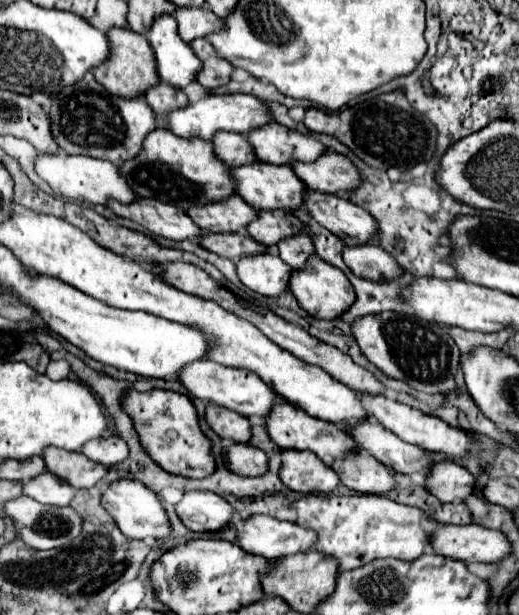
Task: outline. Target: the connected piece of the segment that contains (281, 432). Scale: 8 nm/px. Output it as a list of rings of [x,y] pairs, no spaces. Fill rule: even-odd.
[[[277,402],[277,408],[269,412],[265,420],[265,430],[269,438],[279,446],[279,448],[293,448],[293,450],[311,450],[317,454],[325,464],[329,464],[329,458],[343,458],[355,444],[353,440],[335,424],[329,424],[325,420],[309,416],[305,410],[295,408],[289,402]]]

